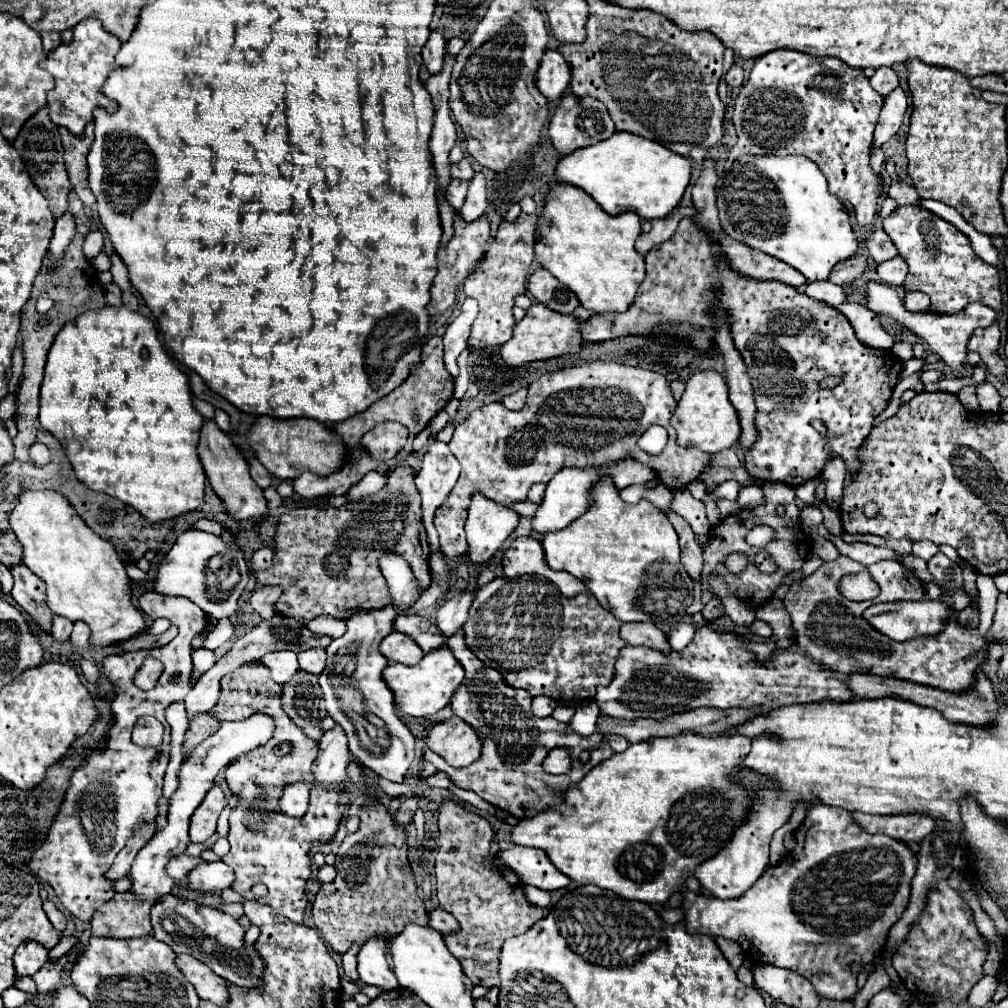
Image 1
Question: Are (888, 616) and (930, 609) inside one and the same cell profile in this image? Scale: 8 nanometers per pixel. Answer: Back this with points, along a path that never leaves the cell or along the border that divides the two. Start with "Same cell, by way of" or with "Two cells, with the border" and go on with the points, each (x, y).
Same cell, by way of (909, 612)

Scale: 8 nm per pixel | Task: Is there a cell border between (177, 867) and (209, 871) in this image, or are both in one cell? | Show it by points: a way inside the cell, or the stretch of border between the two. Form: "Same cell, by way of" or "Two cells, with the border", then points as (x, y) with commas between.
Two cells, with the border (186, 882), (188, 874), (196, 866), (199, 866), (200, 864), (203, 864), (205, 862)

